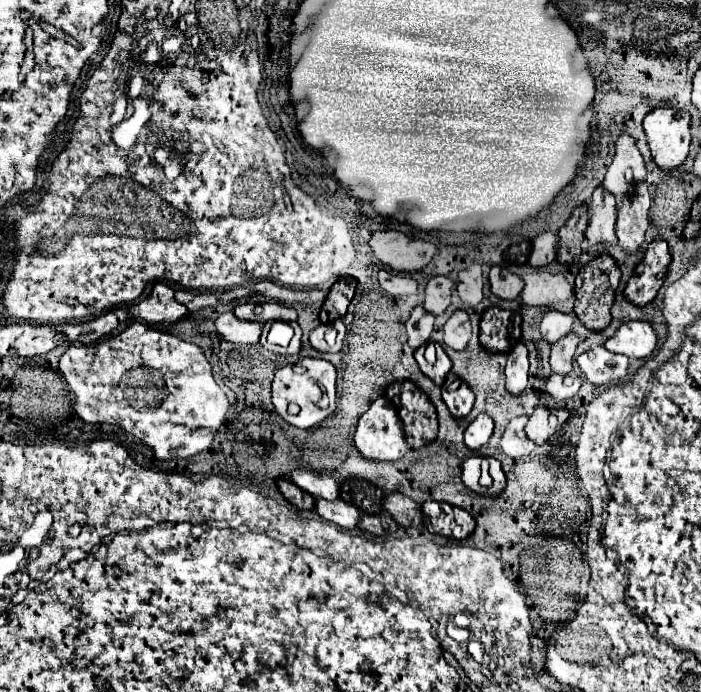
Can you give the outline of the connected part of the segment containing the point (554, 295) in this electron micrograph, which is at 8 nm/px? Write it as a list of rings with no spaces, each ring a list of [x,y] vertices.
[[[533,272],[523,274],[525,288],[521,292],[521,300],[529,306],[551,306],[557,302],[565,302],[573,296],[573,288],[561,274],[549,272]]]

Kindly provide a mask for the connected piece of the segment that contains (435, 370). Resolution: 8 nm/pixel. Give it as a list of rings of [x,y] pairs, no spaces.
[[[441,346],[437,348],[437,362],[435,362],[435,364],[427,364],[427,360],[423,358],[423,348],[415,350],[415,360],[417,360],[421,372],[423,372],[427,378],[431,378],[437,386],[441,386],[441,384],[445,382],[449,370],[451,370],[451,360],[447,358],[447,354],[443,352]]]

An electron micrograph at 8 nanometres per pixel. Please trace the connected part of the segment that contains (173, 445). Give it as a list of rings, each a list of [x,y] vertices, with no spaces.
[[[139,322],[107,340],[87,346],[69,346],[69,350],[59,358],[59,370],[75,392],[75,412],[81,420],[121,426],[125,432],[151,446],[155,458],[159,460],[189,458],[207,450],[229,410],[229,400],[217,386],[211,364],[197,344],[179,340],[167,332],[151,330]]]

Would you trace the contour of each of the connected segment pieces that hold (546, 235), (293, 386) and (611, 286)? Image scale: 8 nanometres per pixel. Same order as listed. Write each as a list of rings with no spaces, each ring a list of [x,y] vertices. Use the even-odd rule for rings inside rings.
[[[543,232],[533,240],[533,250],[529,256],[529,264],[533,268],[547,266],[555,260],[555,250],[557,250],[557,236],[551,232]]]
[[[285,366],[275,372],[273,378],[273,406],[277,414],[297,428],[311,428],[323,422],[335,412],[335,400],[329,400],[327,408],[321,408],[321,386],[307,372],[299,374],[293,366]],[[299,406],[295,414],[291,408]]]
[[[599,256],[583,266],[575,280],[575,314],[585,328],[601,332],[611,322],[611,306],[621,270],[611,256]]]

